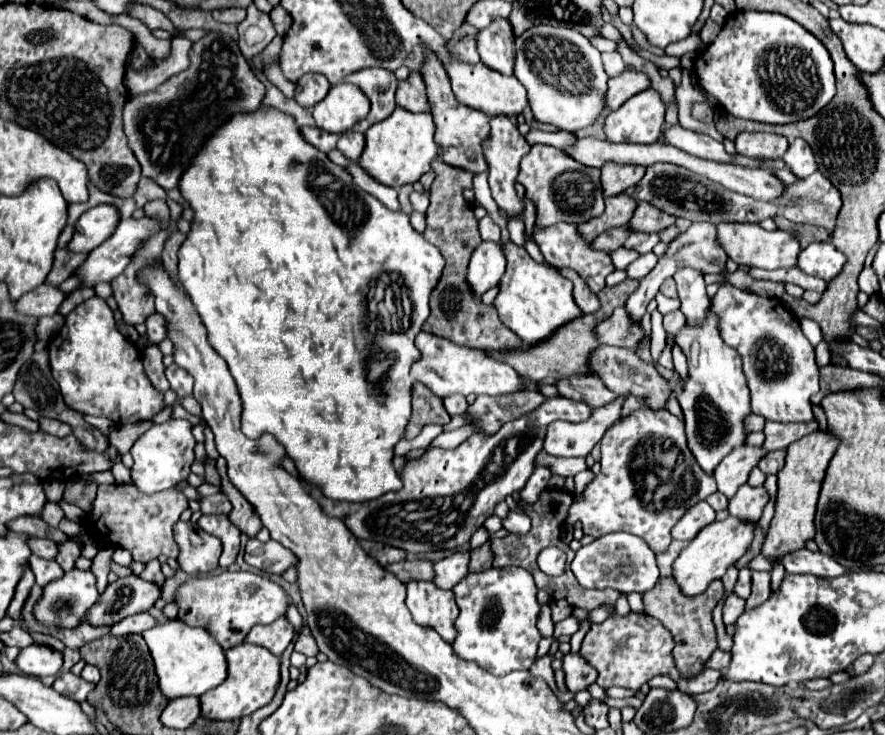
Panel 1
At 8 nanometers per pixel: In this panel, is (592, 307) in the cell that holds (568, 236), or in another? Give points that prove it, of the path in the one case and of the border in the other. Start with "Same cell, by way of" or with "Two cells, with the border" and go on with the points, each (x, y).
Two cells, with the border (559, 267), (569, 266), (569, 268), (574, 269), (584, 279), (590, 291), (596, 294)

